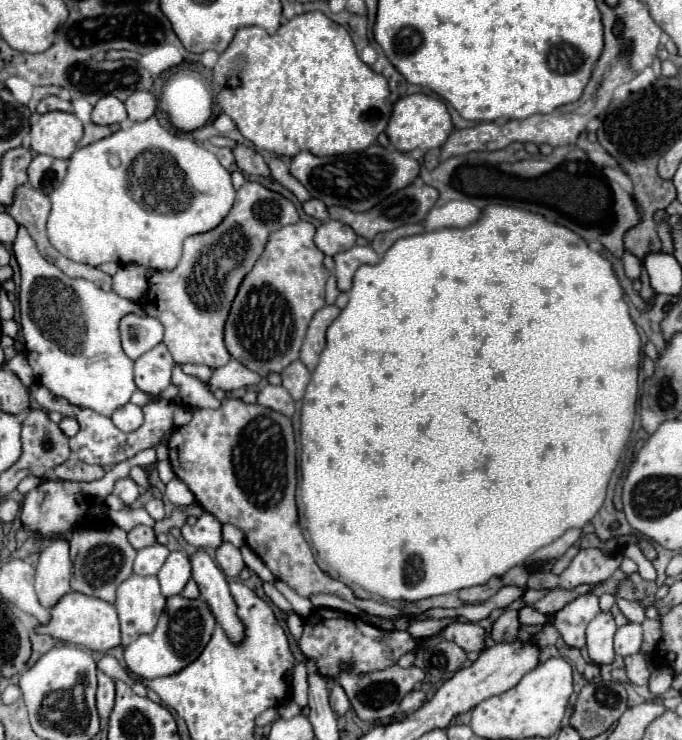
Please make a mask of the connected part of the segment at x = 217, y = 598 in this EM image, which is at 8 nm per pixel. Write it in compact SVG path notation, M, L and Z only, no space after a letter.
M196 551L190 557L192 579L198 583L200 595L210 605L216 623L226 631L226 635L238 643L244 639L244 625L236 615L236 605L228 589L226 575L220 571L216 561L206 551Z

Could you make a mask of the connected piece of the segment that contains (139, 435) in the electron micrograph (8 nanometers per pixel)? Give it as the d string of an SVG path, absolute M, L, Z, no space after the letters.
M34 385L30 389L30 395L40 403L40 407L44 407L46 411L60 411L64 413L66 417L74 417L78 423L80 423L80 435L72 437L70 439L70 449L78 455L78 459L82 459L84 463L90 463L90 465L116 465L124 459L130 459L134 457L136 453L144 451L144 449L150 449L150 447L156 447L162 437L174 429L174 423L172 423L172 411L174 411L174 403L172 401L154 401L154 403L148 403L144 405L144 425L132 433L124 433L120 429L114 427L114 423L104 417L104 415L98 415L90 409L78 409L74 405L70 405L68 401L64 399L54 399L50 395L48 389L44 389L42 385Z

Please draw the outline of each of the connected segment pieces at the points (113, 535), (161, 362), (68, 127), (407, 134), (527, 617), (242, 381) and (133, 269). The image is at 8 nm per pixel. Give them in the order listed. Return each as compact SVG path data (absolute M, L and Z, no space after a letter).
M116 525L78 527L70 535L70 557L74 563L74 577L70 581L72 589L84 595L92 595L102 601L114 603L118 585L132 575L132 563L136 557L136 549L128 545L126 531Z
M164 343L156 345L134 363L134 381L144 393L162 393L170 385L174 359Z
M62 111L44 113L30 129L32 151L50 157L70 159L80 139L82 139L82 123L72 113Z
M416 93L416 95L408 95L402 97L396 105L394 105L394 113L390 117L386 135L390 137L392 145L400 151L400 153L408 153L412 149L422 149L422 151L430 151L436 147L442 147L444 141L448 139L448 135L452 133L454 125L450 119L450 113L444 105L442 99L432 97L432 95L424 95L424 93Z
M526 607L526 609L520 611L520 621L522 621L524 625L538 625L538 623L542 625L542 623L546 623L546 617L544 617L542 613Z
M230 359L228 365L220 367L214 371L214 375L210 377L210 387L212 391L216 389L224 389L224 391L234 391L240 387L252 387L260 383L260 375L252 373L250 369L246 369L244 365L240 365L240 361Z
M136 263L120 265L118 273L112 277L112 291L132 303L138 303L142 301L148 289L148 281L144 275L146 275L146 269Z

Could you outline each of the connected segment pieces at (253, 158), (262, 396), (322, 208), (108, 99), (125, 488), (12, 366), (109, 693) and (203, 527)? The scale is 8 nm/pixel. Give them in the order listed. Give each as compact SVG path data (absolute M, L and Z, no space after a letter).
M236 145L232 149L234 153L234 159L236 159L236 165L242 173L246 175L264 175L264 177L270 177L270 169L268 165L264 163L262 155L256 153L254 149L246 147L246 145Z
M270 383L258 393L258 403L268 409L274 409L278 413L284 413L286 417L292 417L294 409L296 409L294 401L286 389L282 385L270 385Z
M310 199L310 201L306 201L306 203L304 203L304 211L306 211L308 215L320 219L322 222L330 219L330 217L328 217L328 207L326 207L320 199Z
M112 95L102 97L92 111L92 121L96 125L112 125L112 123L122 123L126 119L128 119L128 113L124 103Z
M128 477L128 479L120 479L120 481L116 481L116 485L114 485L114 495L118 495L122 501L124 501L124 505L132 505L136 499L138 499L138 485Z
M17 353L10 361L8 361L8 369L16 373L28 389L34 385L33 371L24 353Z
M98 671L98 691L96 691L96 707L98 707L98 715L100 719L108 719L112 707L114 707L114 679L110 679L108 675L104 675L102 671Z
M204 513L198 517L196 525L184 525L182 529L182 537L186 539L186 543L196 545L196 547L220 547L222 545L222 523L216 521L216 517L212 517L210 513Z

